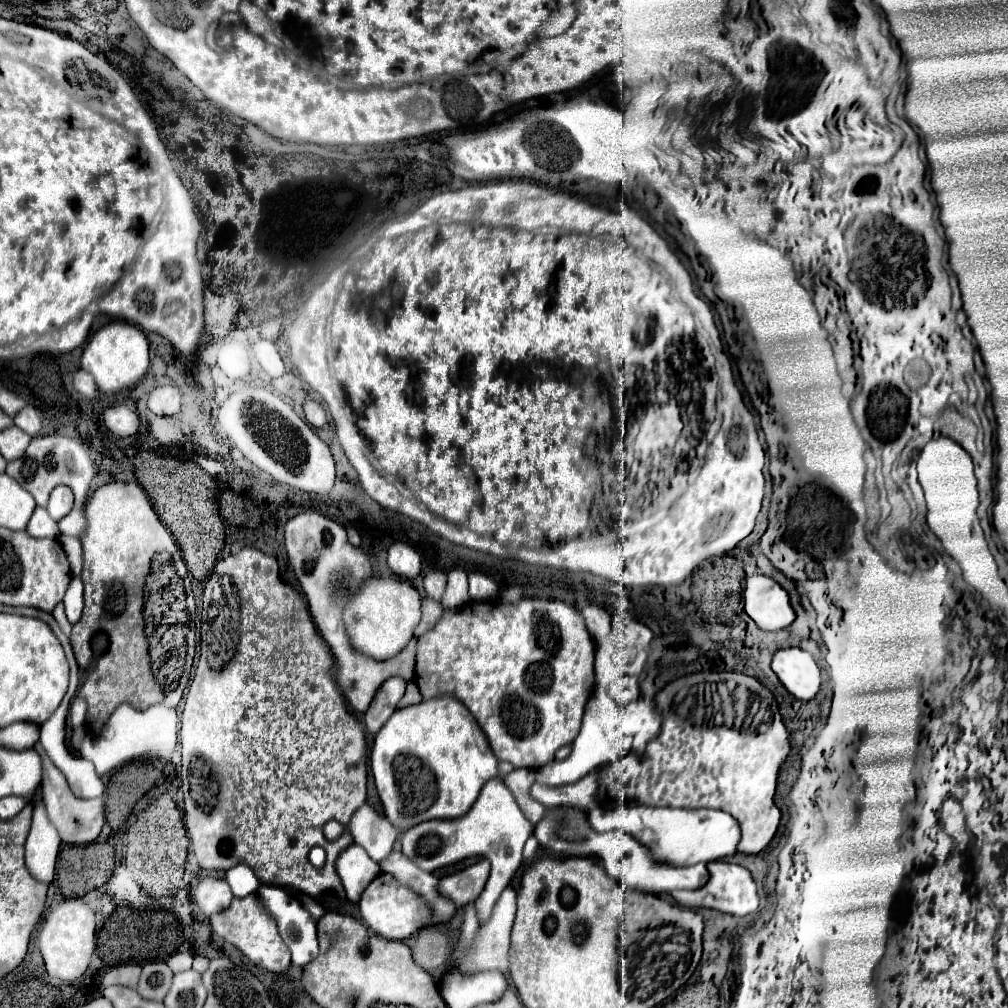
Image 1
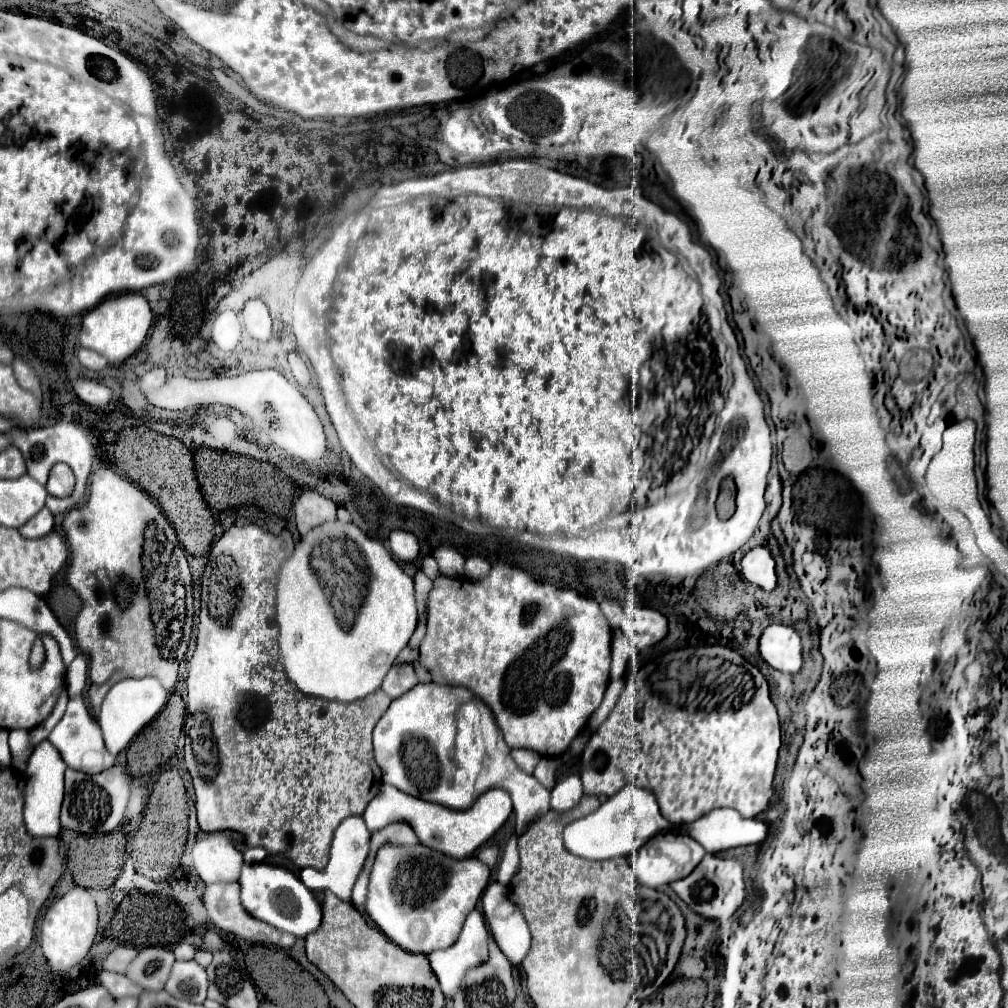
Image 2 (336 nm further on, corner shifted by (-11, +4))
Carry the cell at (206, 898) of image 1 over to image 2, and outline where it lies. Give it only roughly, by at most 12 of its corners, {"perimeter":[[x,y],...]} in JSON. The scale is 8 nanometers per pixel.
{"perimeter":[[223,832],[203,834],[193,864],[205,884],[237,882],[243,854]]}

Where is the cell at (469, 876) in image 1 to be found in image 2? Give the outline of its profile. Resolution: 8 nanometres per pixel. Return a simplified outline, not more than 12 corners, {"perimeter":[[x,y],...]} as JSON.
{"perimeter":[[387,844],[367,914],[403,950],[457,940],[489,884],[477,858]]}

